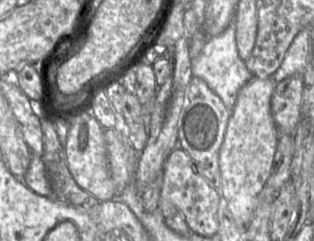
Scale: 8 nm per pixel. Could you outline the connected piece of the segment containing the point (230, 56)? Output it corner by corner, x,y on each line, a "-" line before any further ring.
234,19
221,34
207,39
200,54
191,59
191,70
194,77
202,79
220,97
228,110
233,109
239,90
254,78
238,55

